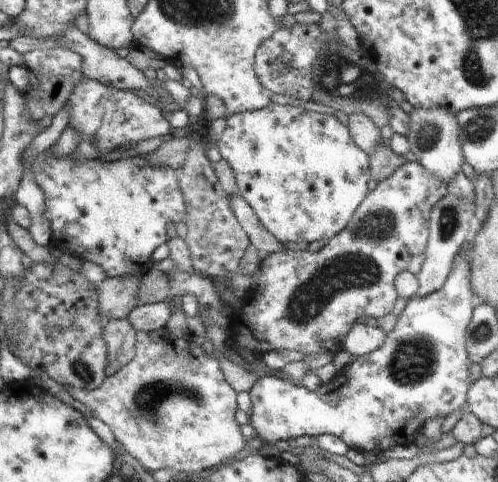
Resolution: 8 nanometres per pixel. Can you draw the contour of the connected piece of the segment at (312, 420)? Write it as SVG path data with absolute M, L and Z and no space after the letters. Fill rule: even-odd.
M477 220L470 224L466 240L460 246L444 286L428 296L408 300L406 308L398 317L396 327L386 333L386 344L382 344L368 356L351 359L344 368L338 370L334 380L324 382L318 390L310 392L302 385L294 386L282 378L262 373L248 393L251 399L249 424L256 432L255 438L270 445L278 440L288 441L304 435L317 437L332 434L338 436L349 449L379 455L389 448L415 443L426 420L446 419L452 412L467 407L467 393L472 380L468 370L471 362L465 350L465 333L472 320L475 305L474 292L470 288L468 252L479 228Z

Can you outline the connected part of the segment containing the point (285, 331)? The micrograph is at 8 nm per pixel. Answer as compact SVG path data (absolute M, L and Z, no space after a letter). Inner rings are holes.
M406 162L401 165L389 178L382 180L378 183L376 188L370 192L354 215L352 220L348 222L347 228L344 228L342 232L336 234L328 243L325 244L320 250L316 252L310 252L310 250L304 250L302 252L294 252L292 250L280 250L280 252L274 252L274 254L263 255L262 260L259 262L257 270L252 274L250 278L250 287L245 297L240 301L239 306L235 312L229 316L229 330L231 331L231 341L236 343L236 348L244 348L252 354L266 354L268 352L284 352L297 351L301 354L318 354L318 352L328 352L336 354L341 352L344 347L344 340L350 332L350 328L354 324L358 324L358 320L363 316L366 318L384 317L393 312L395 302L399 295L397 294L395 287L395 279L400 273L406 271L413 275L420 272L422 268L422 262L424 262L424 252L426 252L426 244L428 243L429 236L429 219L434 204L438 203L445 195L448 195L446 184L442 180L436 180L430 172L426 171L426 168L422 167L422 164L417 162Z

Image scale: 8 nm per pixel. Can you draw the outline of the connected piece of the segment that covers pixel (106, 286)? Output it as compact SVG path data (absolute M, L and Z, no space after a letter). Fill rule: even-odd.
M138 276L106 278L95 287L98 291L98 314L105 322L126 318L138 306Z

